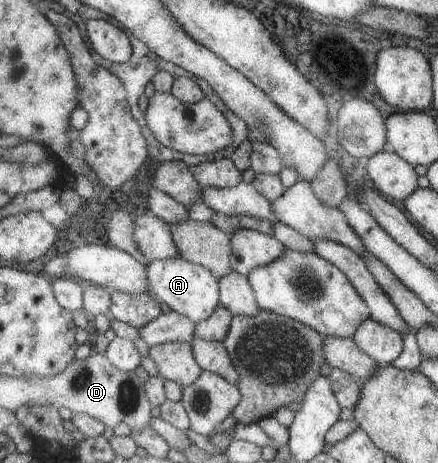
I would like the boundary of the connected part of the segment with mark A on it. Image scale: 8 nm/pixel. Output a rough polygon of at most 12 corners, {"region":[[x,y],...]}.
{"region":[[181,256],[148,265],[152,293],[193,322],[221,305],[220,279]]}

